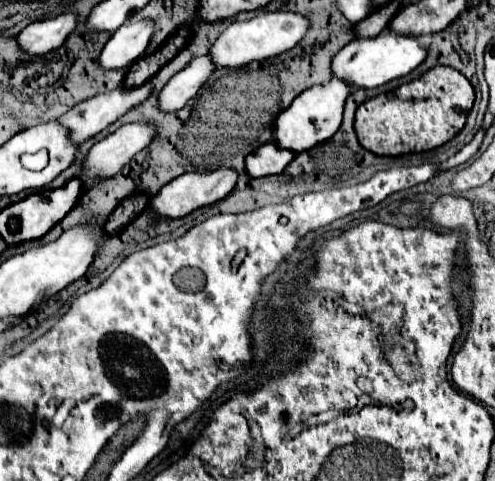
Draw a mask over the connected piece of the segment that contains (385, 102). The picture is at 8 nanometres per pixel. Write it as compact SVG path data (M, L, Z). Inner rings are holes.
M434 66L418 80L360 104L354 128L360 144L378 156L424 152L452 140L462 130L472 104L474 88L470 80L452 66Z

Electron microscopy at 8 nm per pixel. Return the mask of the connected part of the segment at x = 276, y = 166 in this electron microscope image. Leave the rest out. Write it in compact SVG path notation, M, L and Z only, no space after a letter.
M268 142L246 158L246 170L254 178L280 174L294 160L294 156L296 156L294 150L284 150L278 144Z

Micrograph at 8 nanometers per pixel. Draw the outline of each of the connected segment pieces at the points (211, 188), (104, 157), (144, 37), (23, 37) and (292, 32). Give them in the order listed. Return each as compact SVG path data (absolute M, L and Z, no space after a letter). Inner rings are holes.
M218 168L206 174L198 174L198 172L188 172L182 174L178 178L174 178L166 188L162 188L156 196L150 198L150 208L156 210L160 216L168 216L168 218L182 218L190 212L194 212L196 208L202 206L210 206L222 198L226 198L234 186L238 182L238 172L232 168Z
M132 122L120 126L114 134L96 142L84 164L90 174L80 174L84 188L92 184L90 176L108 178L118 174L122 166L128 164L136 152L144 150L156 134L158 126L154 126L154 122Z
M128 20L124 22L108 40L100 54L100 66L110 68L124 68L136 62L148 48L152 36L154 36L154 20Z
M64 12L56 18L28 24L16 38L18 44L28 54L46 54L62 46L62 42L76 30L76 24L78 24L78 14Z
M258 12L258 16L242 22L232 22L220 38L210 48L210 54L216 62L216 66L230 66L230 68L242 68L254 60L264 60L278 56L286 50L292 50L308 32L310 20L304 14L298 12Z

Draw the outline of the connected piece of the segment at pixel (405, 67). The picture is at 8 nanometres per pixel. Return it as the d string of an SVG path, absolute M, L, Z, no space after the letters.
M382 30L382 34L372 38L354 38L334 56L332 74L352 82L356 88L376 88L394 78L406 76L426 58L426 48L420 44L420 36L396 34L392 30Z

